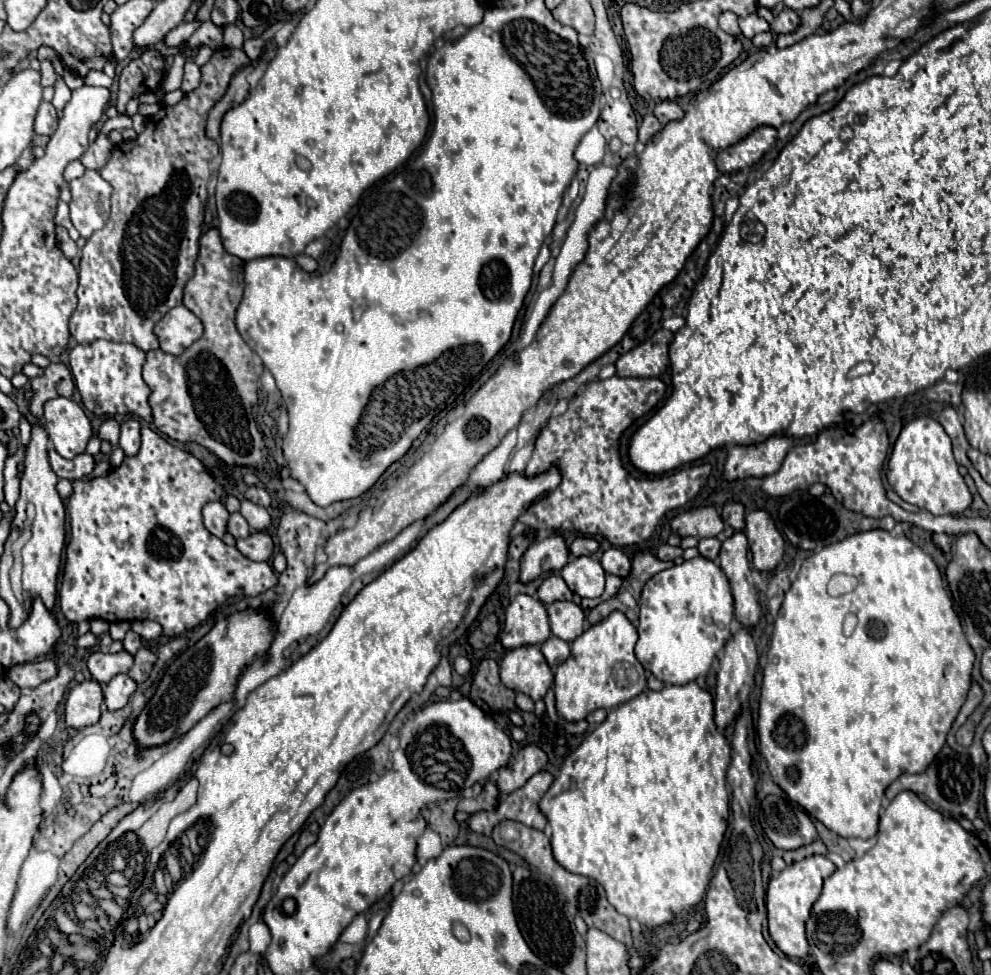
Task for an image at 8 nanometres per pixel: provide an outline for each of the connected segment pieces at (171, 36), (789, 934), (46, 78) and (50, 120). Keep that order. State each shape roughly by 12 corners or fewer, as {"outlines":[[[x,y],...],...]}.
{"outlines":[[[199,20],[179,24],[165,36],[167,46],[181,44],[199,28]],[[827,856],[787,865],[767,886],[769,936],[805,958],[805,920],[835,872]],[[49,60],[41,62],[41,84],[53,86],[57,82],[55,68]],[[41,102],[35,134],[51,136],[57,128],[57,110]]]}

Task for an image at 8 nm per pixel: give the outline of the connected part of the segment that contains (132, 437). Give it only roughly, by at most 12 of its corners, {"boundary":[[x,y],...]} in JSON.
{"boundary":[[139,420],[121,426],[119,446],[125,456],[135,456],[141,444]]}

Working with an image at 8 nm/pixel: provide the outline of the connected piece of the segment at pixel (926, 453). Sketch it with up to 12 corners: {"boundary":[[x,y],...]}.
{"boundary":[[929,416],[903,426],[885,476],[935,516],[973,502],[951,438]]}

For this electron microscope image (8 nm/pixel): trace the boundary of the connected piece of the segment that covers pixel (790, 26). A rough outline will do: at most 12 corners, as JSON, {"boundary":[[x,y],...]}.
{"boundary":[[785,10],[775,18],[777,34],[791,34],[801,22],[799,14]]}

